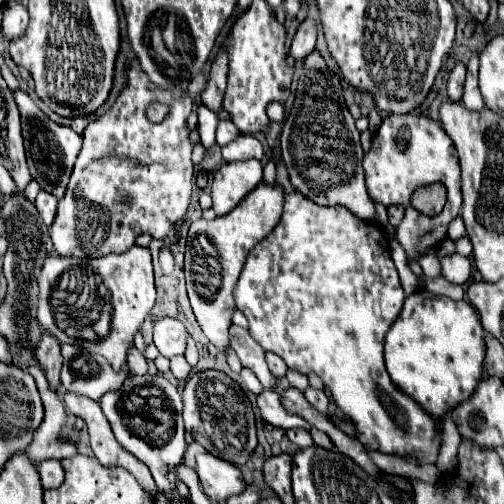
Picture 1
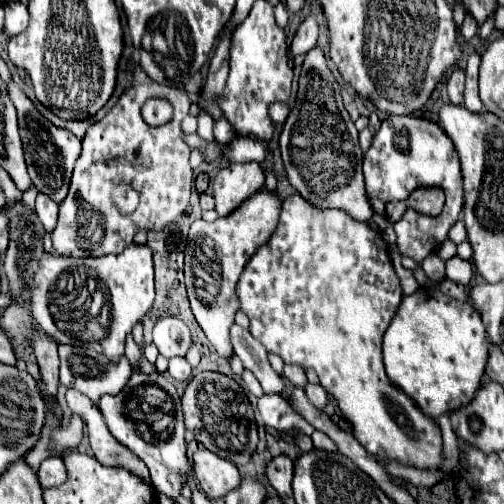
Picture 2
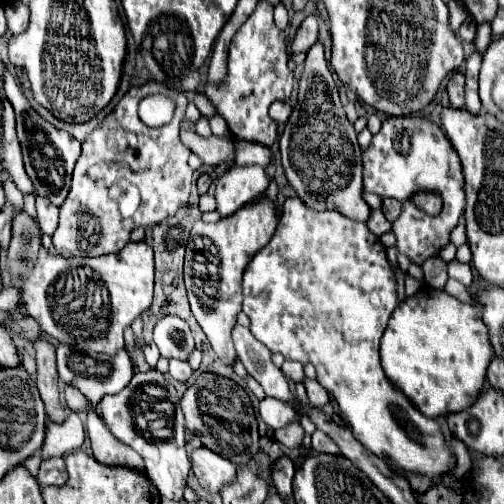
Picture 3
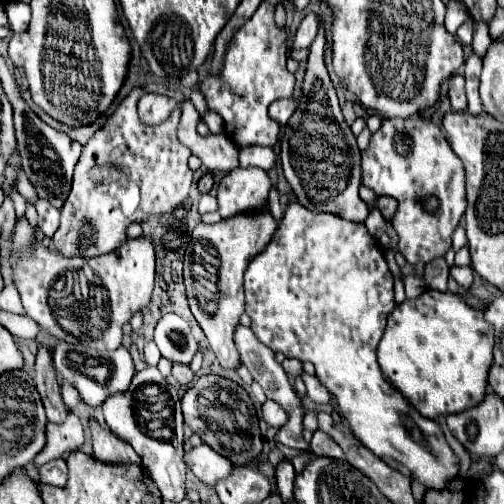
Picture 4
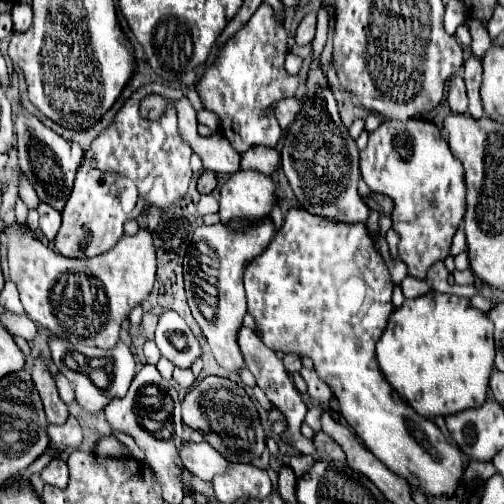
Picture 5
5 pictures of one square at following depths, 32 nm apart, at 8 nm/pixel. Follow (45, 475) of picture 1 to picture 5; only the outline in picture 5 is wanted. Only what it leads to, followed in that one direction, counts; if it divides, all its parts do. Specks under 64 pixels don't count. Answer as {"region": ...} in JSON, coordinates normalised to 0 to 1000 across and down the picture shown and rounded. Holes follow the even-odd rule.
{"region":[[[123,909],[103,913],[87,933],[83,933],[83,952],[91,960],[103,960],[111,968],[131,968],[135,960],[135,925]]]}

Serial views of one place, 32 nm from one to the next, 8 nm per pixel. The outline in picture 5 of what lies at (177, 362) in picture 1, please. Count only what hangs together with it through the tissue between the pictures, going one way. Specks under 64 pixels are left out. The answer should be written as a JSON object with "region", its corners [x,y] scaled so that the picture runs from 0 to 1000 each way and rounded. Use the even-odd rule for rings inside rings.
{"region":[[[345,730],[345,754],[361,766],[361,770],[381,770],[385,762],[385,742],[381,734],[361,734],[361,730]]]}

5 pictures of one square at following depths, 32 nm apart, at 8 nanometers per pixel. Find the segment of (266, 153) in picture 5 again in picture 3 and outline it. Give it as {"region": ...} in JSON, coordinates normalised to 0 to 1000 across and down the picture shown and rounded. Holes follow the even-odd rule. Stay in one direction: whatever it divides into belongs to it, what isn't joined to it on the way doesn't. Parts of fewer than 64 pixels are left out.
{"region":[[[464,282],[468,290],[468,325],[472,329],[492,329],[508,325],[528,333],[540,321],[540,302],[536,294],[520,286],[500,286],[500,282]]]}

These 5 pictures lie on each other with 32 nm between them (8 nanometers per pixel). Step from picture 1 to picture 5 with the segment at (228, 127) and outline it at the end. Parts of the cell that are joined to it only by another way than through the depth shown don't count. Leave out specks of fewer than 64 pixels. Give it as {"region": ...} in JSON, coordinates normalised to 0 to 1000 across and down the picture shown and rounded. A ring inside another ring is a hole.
{"region":[[[409,216],[391,222],[393,246],[403,246],[413,250],[423,264],[433,264],[437,260],[437,240],[433,230],[423,222]]]}

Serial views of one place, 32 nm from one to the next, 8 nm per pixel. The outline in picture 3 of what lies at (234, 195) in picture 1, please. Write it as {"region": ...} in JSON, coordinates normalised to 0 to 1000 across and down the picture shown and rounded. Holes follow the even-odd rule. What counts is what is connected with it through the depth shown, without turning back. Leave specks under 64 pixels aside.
{"region":[[[460,329],[429,361],[429,401],[440,433],[460,429],[488,405],[528,389],[536,357],[516,329]]]}

